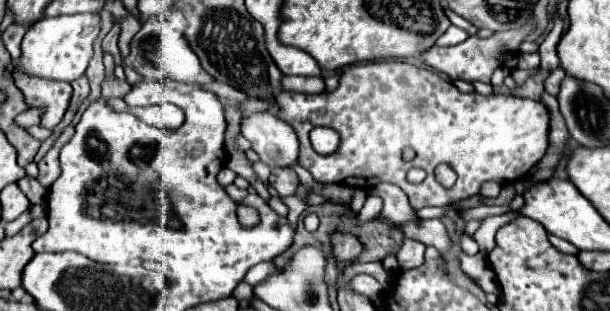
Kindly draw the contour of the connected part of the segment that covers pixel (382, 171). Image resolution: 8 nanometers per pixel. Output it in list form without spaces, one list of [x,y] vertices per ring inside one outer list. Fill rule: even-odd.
[[[395,60],[347,66],[345,72],[341,74],[339,86],[333,92],[301,94],[301,92],[285,90],[285,92],[279,92],[275,98],[279,104],[277,116],[285,120],[299,138],[297,162],[305,170],[309,170],[317,182],[325,182],[325,184],[349,182],[361,188],[369,188],[379,182],[391,182],[391,184],[397,184],[409,196],[409,202],[415,210],[433,206],[433,204],[449,206],[453,202],[471,198],[479,194],[481,184],[487,180],[507,184],[517,180],[519,176],[525,178],[547,150],[549,122],[551,122],[551,114],[547,106],[539,100],[531,100],[531,98],[515,96],[515,94],[489,94],[489,96],[481,96],[477,92],[463,94],[449,80],[437,76],[435,72],[427,68],[419,68],[419,66],[413,66],[407,62],[395,62]],[[317,126],[327,126],[341,134],[341,148],[335,154],[321,156],[311,148],[309,132]],[[403,148],[413,148],[417,152],[415,160],[403,162],[401,160]],[[441,162],[449,164],[459,176],[453,188],[443,188],[435,180],[433,170]],[[413,166],[423,168],[427,172],[427,178],[421,184],[411,184],[405,178],[407,170]]]

